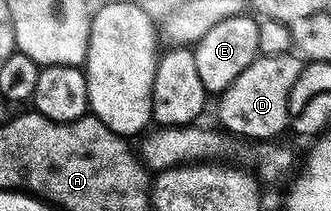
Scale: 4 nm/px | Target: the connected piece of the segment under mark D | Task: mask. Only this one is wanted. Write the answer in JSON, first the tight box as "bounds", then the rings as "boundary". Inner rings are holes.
{"bounds":[219,52,305,140],"boundary":[[[287,52],[278,55],[260,54],[236,77],[219,95],[219,125],[232,136],[248,138],[244,140],[272,140],[290,126],[288,101],[290,88],[304,71],[305,63],[295,53]]]}

